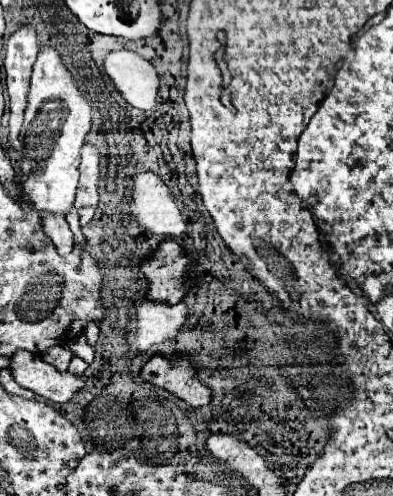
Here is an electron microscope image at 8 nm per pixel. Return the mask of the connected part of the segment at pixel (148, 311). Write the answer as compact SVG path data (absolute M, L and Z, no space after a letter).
M144 301L138 305L138 329L136 329L136 345L138 351L148 351L152 345L172 339L184 325L188 317L188 307L184 303L164 305Z

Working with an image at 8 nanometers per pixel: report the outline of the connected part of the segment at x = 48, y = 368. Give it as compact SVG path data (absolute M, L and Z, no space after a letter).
M24 349L10 357L10 371L20 387L26 387L54 403L70 401L74 393L84 387L82 377L70 375L68 371L60 373L52 365L44 363L40 355Z

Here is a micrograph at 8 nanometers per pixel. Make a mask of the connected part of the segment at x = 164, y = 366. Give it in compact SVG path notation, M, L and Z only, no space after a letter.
M154 355L142 367L140 379L170 391L172 395L180 397L182 401L186 401L192 407L208 405L210 397L212 397L210 389L198 381L198 377L194 375L194 369L182 359L168 361L164 357Z

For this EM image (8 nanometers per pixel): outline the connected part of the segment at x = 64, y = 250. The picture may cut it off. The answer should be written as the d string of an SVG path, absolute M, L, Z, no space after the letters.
M42 213L42 217L44 217L44 231L54 241L58 253L62 257L70 255L72 245L74 245L74 237L72 237L72 231L70 231L66 219L58 213Z

